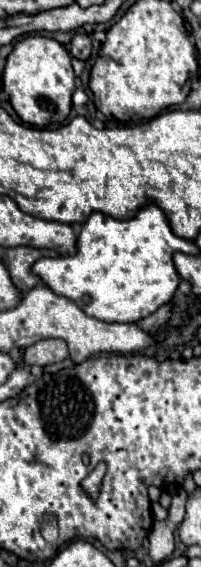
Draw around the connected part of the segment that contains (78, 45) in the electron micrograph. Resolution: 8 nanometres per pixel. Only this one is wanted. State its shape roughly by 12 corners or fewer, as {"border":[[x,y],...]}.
{"border":[[77,34],[71,40],[71,56],[87,60],[91,54],[89,36]]}

